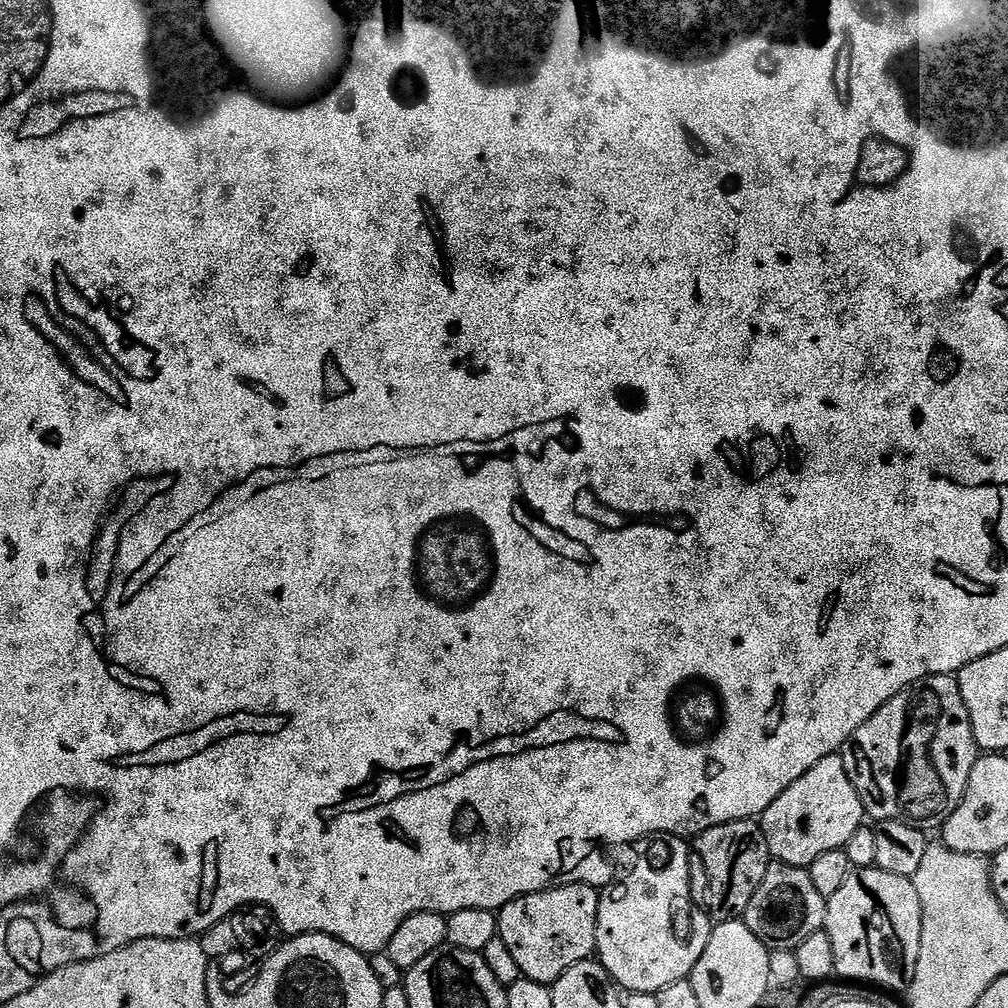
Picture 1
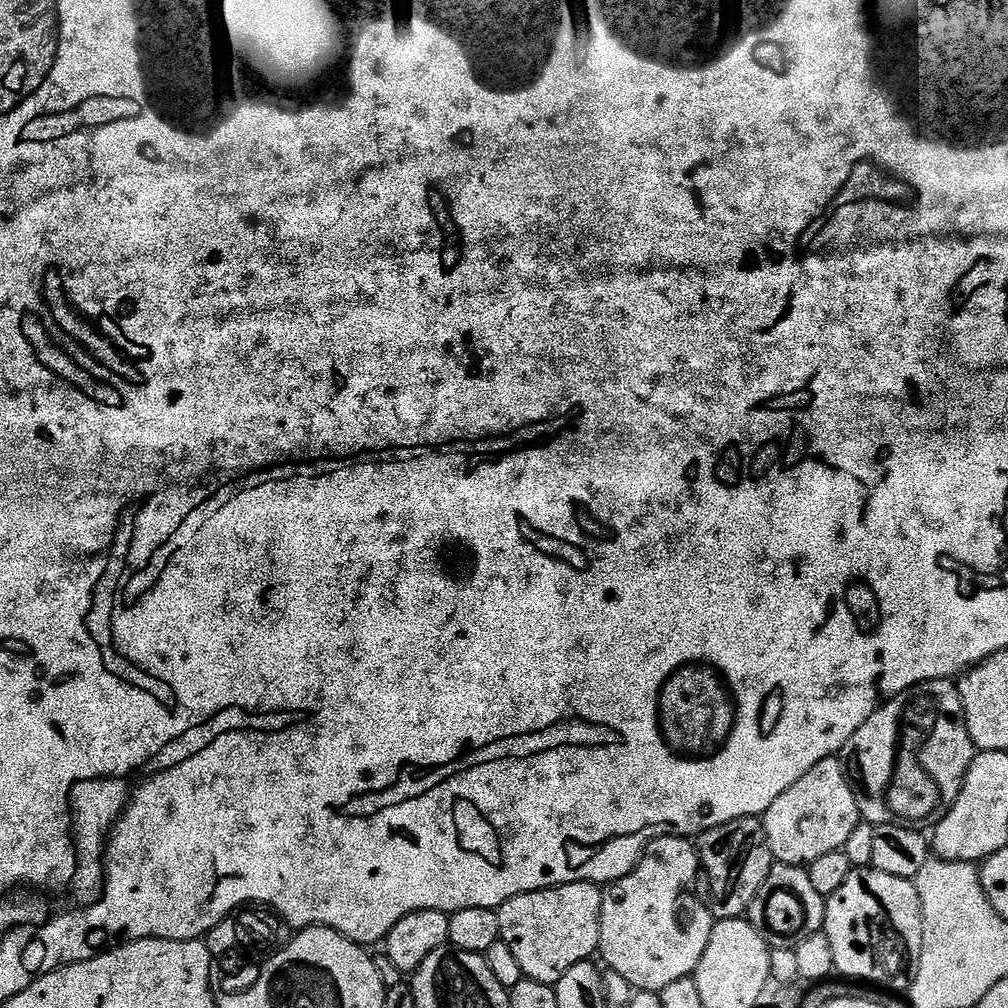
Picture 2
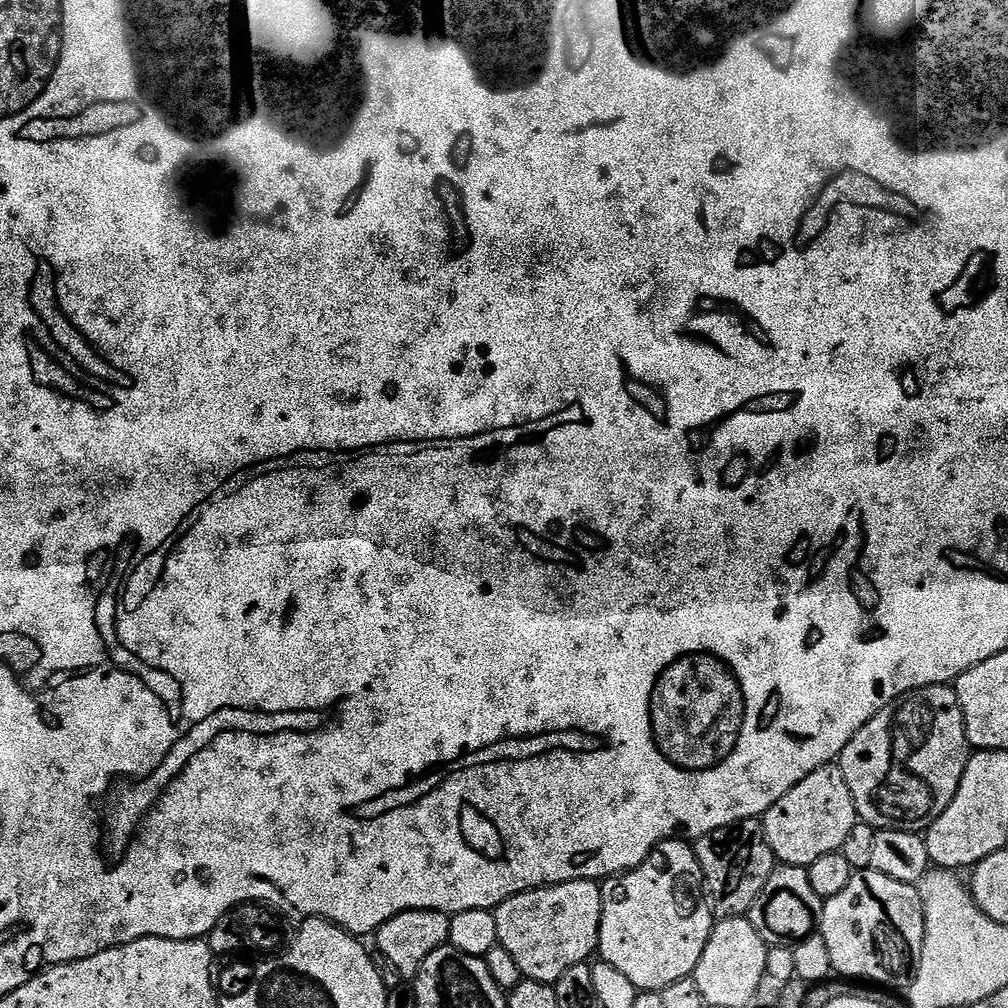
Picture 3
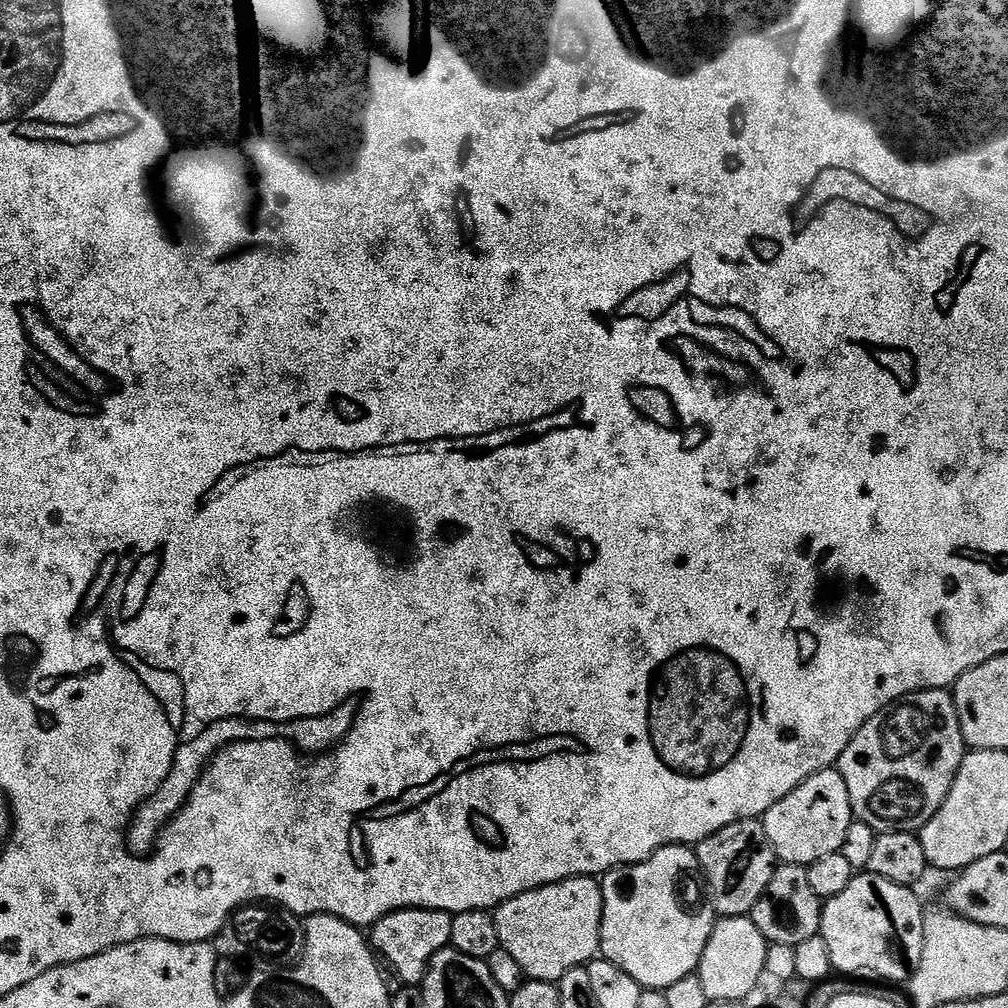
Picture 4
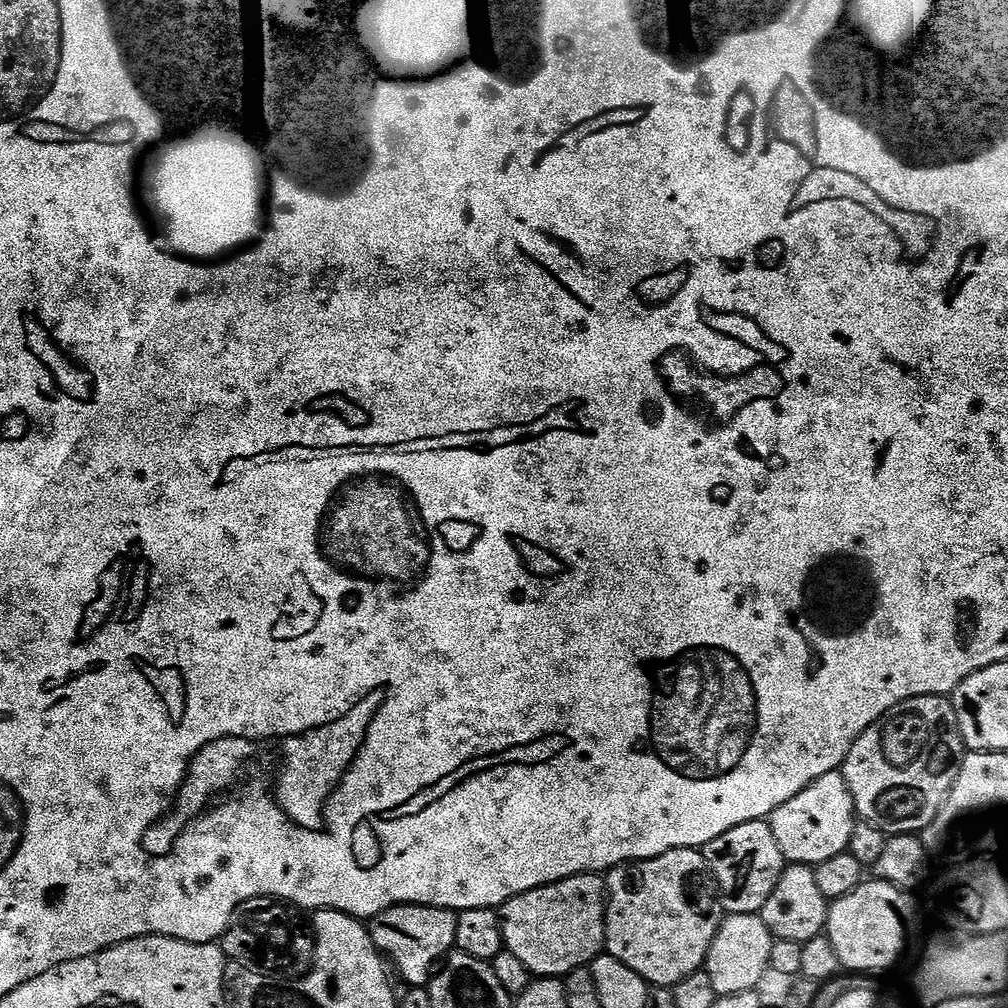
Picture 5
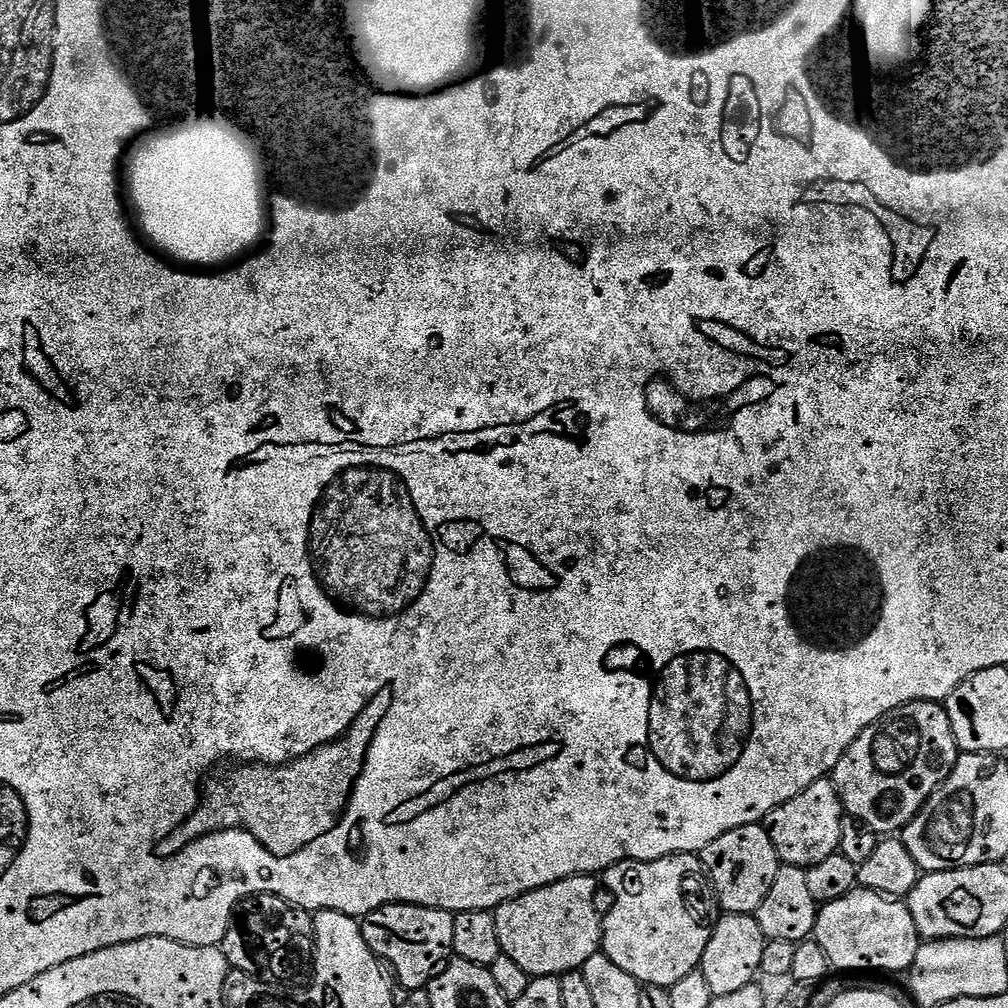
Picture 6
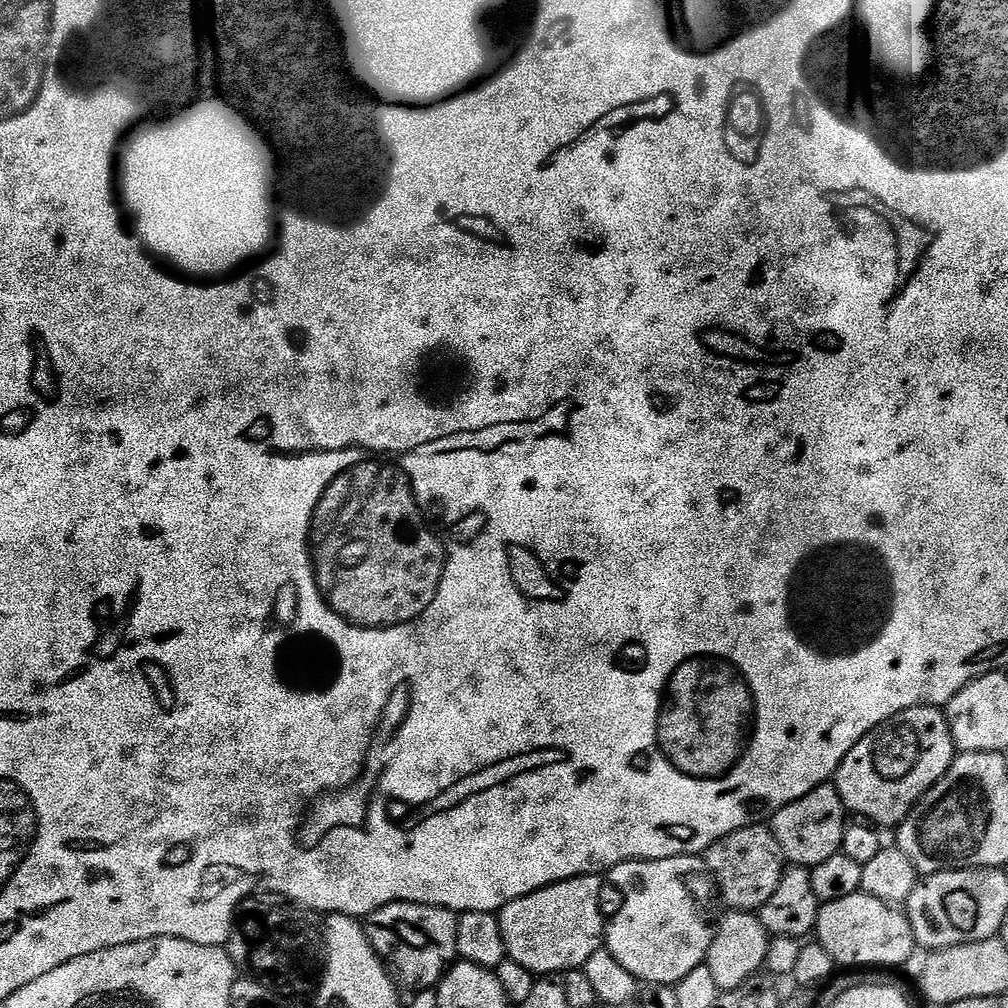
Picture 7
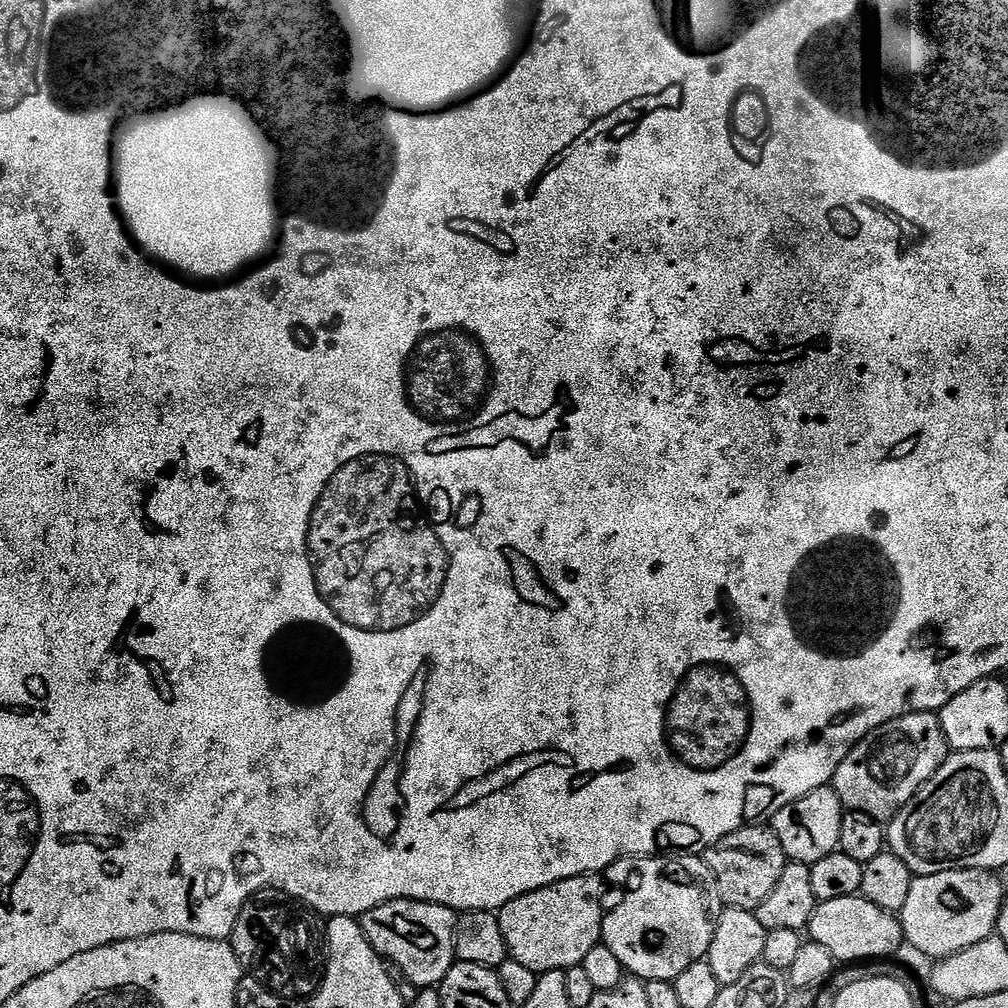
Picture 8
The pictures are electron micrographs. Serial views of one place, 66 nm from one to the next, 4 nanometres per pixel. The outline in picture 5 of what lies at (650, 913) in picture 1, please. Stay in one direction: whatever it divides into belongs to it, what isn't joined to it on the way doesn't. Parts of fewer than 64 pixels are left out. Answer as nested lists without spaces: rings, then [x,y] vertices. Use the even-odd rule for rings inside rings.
[[[679,848],[678,850],[670,850],[666,854],[662,854],[658,858],[650,858],[649,860],[634,860],[626,864],[620,865],[619,868],[613,868],[606,876],[606,915],[604,917],[604,942],[606,945],[607,955],[618,958],[618,962],[622,962],[626,966],[630,966],[630,970],[634,970],[643,980],[647,980],[652,986],[675,986],[678,982],[682,982],[682,978],[686,978],[690,974],[701,971],[705,967],[708,951],[716,937],[718,927],[717,921],[712,921],[712,916],[708,912],[699,912],[694,905],[688,901],[688,876],[696,876],[705,867],[703,851],[694,848]]]

